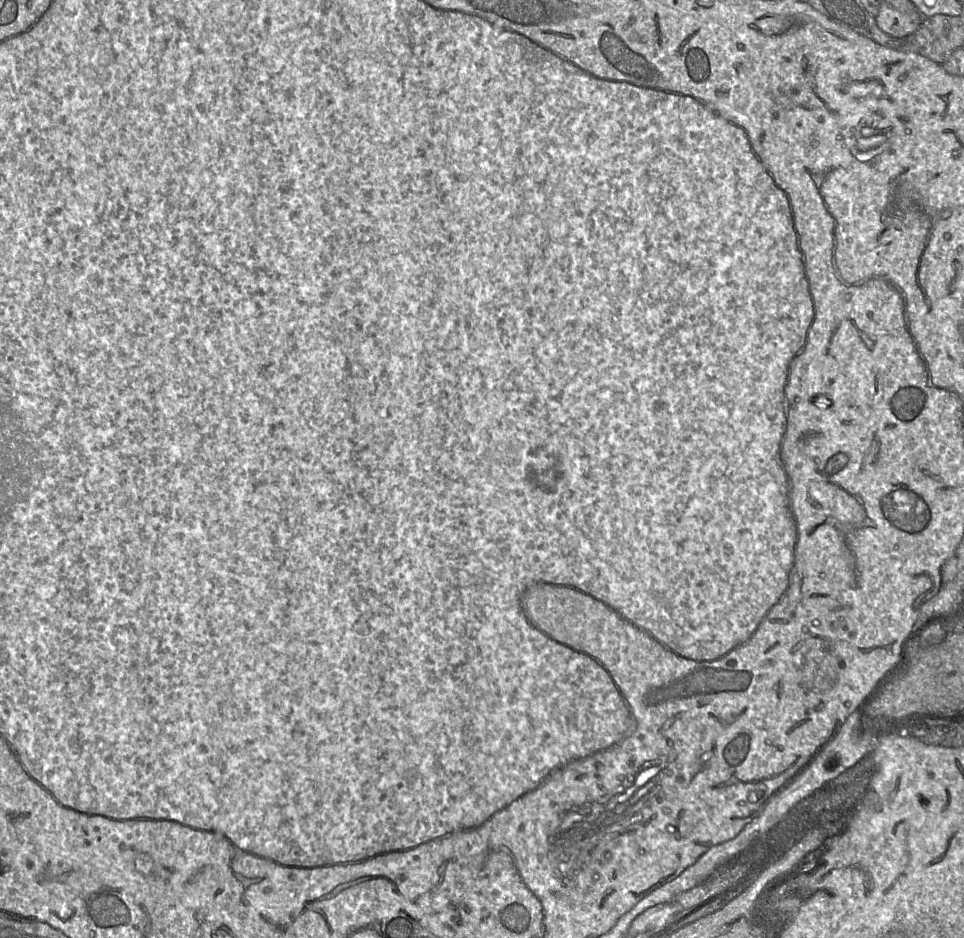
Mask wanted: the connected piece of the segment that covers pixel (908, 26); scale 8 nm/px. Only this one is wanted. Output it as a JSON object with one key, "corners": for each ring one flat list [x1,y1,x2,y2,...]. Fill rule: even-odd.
{"corners":[[880,2,879,13,875,19,883,32,901,38,914,33,924,17,920,13,919,16,910,16,892,8,886,2]]}

